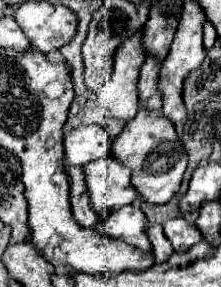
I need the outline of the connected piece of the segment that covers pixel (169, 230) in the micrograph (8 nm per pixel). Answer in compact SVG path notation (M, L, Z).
M170 219L164 223L164 235L172 243L174 251L188 251L192 245L196 245L202 239L202 233L198 227L190 225L186 219Z

